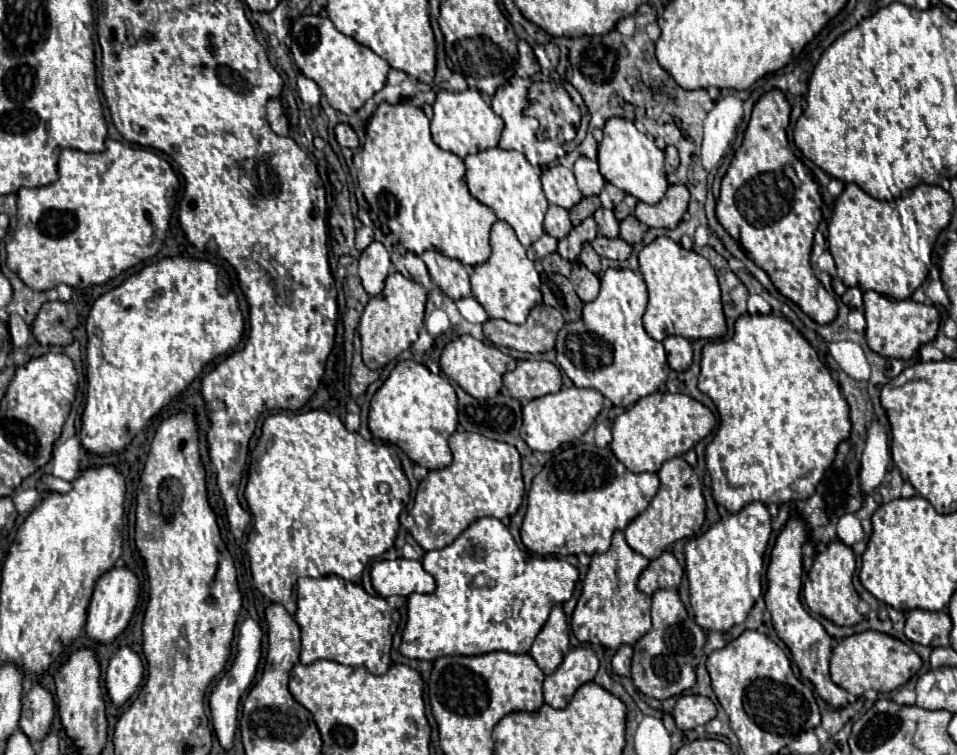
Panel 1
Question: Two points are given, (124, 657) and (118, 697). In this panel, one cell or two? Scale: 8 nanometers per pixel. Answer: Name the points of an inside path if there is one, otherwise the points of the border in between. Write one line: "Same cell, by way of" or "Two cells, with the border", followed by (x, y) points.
Same cell, by way of (132, 663), (130, 686)

